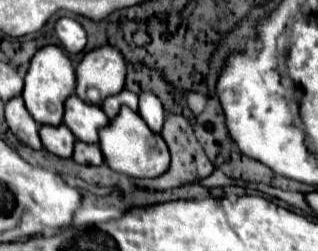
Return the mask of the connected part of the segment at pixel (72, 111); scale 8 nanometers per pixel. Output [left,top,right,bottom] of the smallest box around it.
[64,95,108,143]

